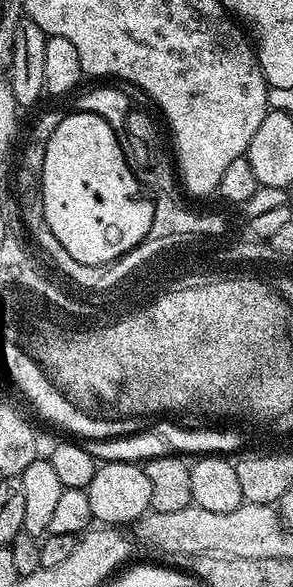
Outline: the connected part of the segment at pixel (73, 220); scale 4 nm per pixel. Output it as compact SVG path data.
M69 112L54 128L46 143L44 169L41 171L45 223L54 239L66 247L79 263L108 265L130 252L145 240L150 231L153 202L136 197L136 177L128 163L126 149L120 146L120 137L110 123L96 114Z

